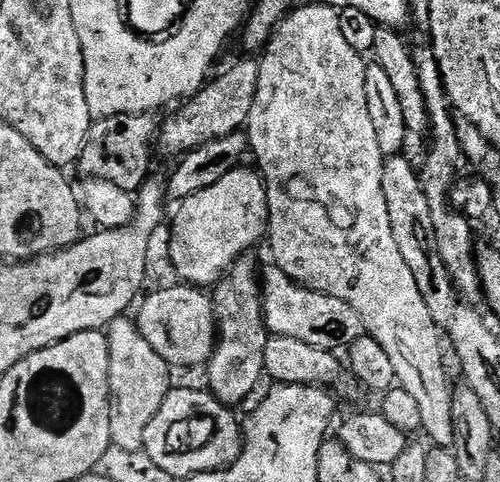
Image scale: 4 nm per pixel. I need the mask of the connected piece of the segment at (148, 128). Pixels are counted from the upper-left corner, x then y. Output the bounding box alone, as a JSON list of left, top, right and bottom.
[78,113,158,194]

